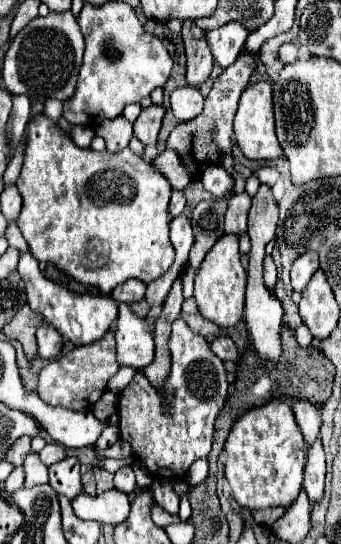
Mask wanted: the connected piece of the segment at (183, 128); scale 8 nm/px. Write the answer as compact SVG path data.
M242 51L240 57L236 59L236 63L232 67L228 67L214 81L214 87L212 87L212 91L206 97L206 107L204 107L202 115L198 115L196 119L192 119L188 123L178 123L172 129L166 147L174 149L182 157L186 167L190 167L190 159L196 163L196 167L200 165L200 161L204 161L204 167L208 167L208 165L218 165L224 157L232 155L232 141L230 141L230 137L232 137L233 133L234 113L236 113L238 99L240 99L244 87L250 83L252 73L256 71L256 65L258 65L258 57L254 53Z

